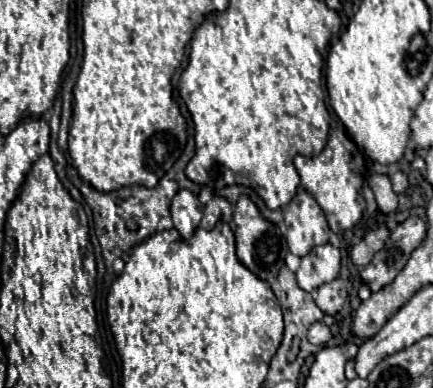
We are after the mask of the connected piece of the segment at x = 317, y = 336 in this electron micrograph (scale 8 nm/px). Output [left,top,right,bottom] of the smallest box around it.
[307,321,331,345]

